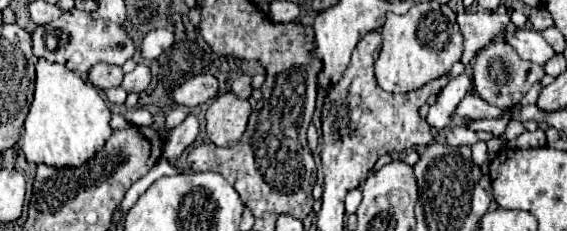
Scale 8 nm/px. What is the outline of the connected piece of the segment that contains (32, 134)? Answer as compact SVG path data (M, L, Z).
M39 58L35 80L35 100L31 102L23 130L23 152L27 162L47 166L81 166L97 150L103 148L111 136L109 118L111 112L91 82L81 74L69 70L57 62L45 62Z

